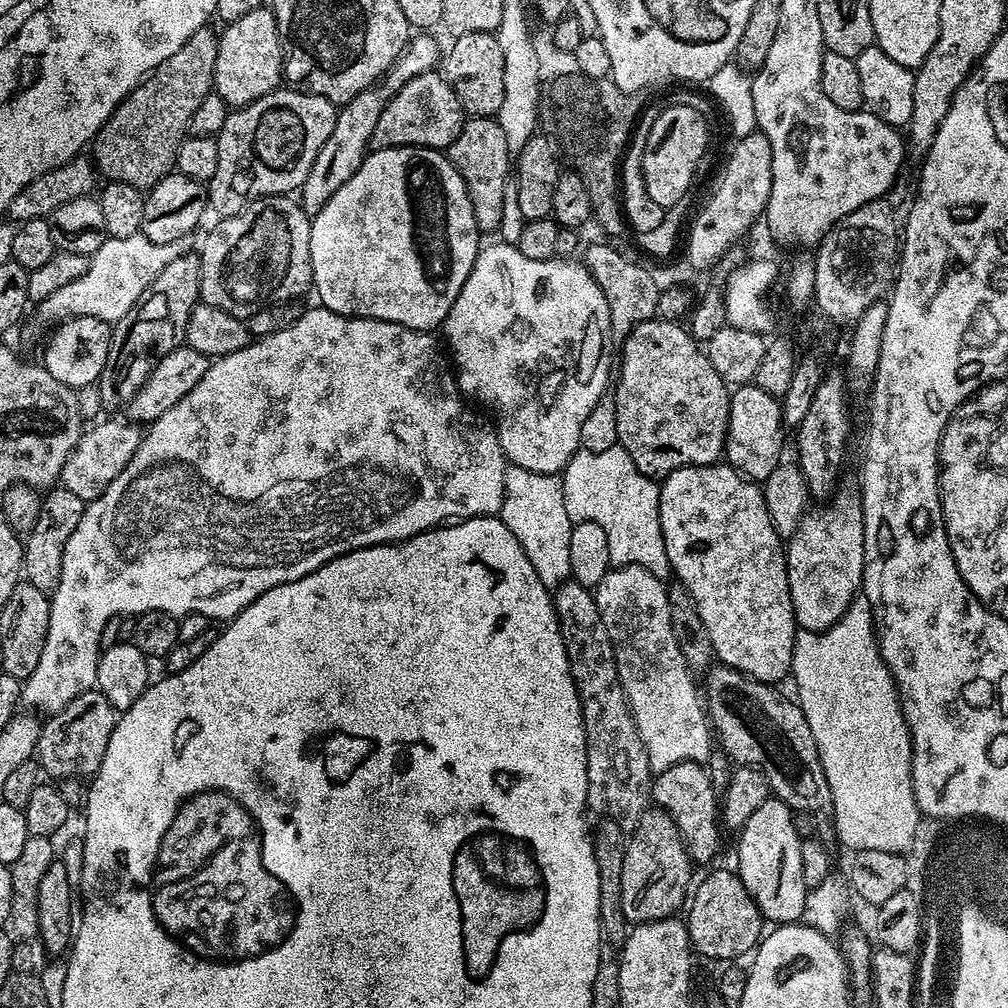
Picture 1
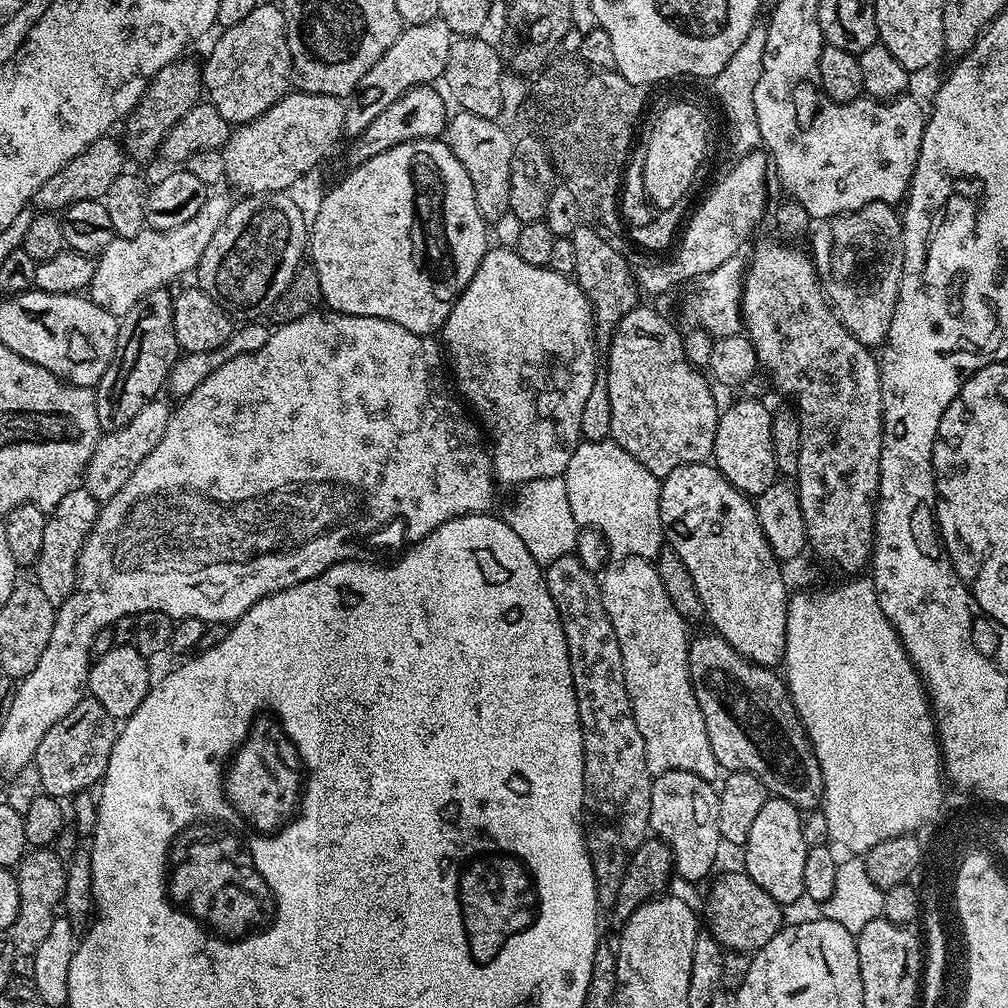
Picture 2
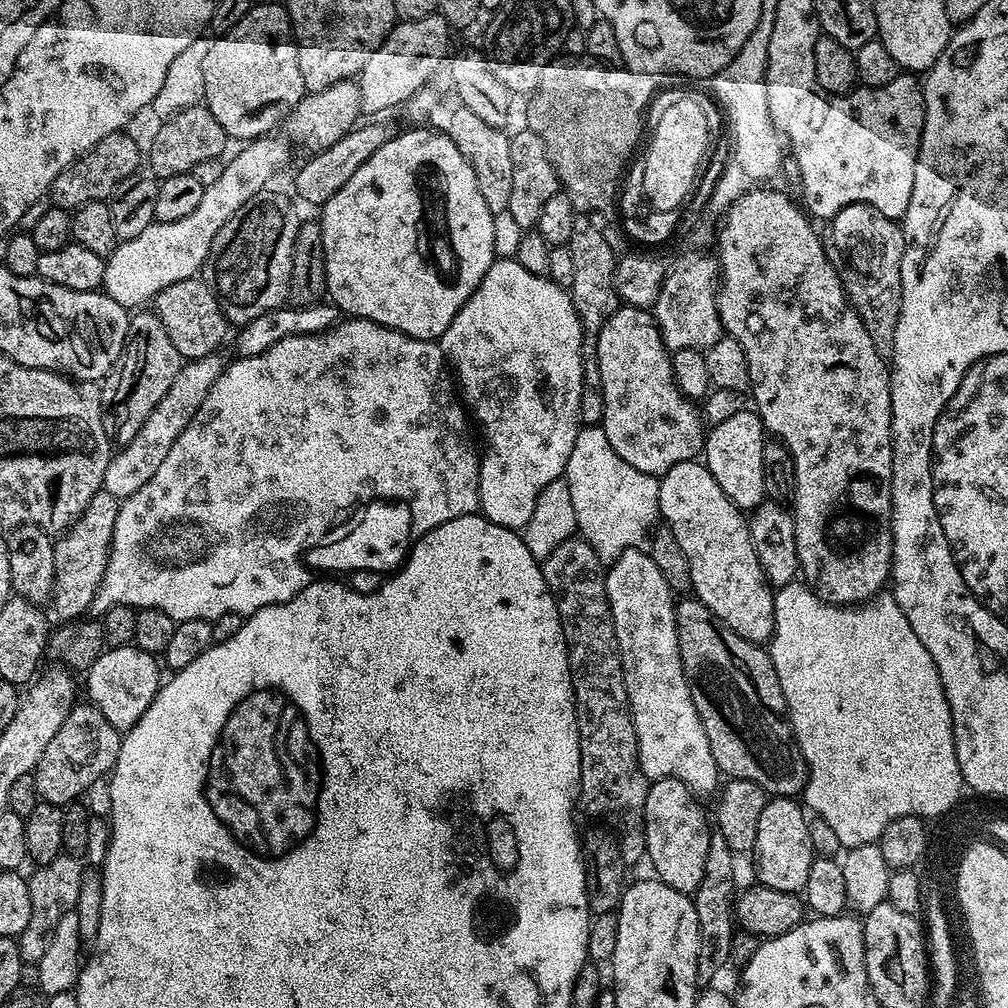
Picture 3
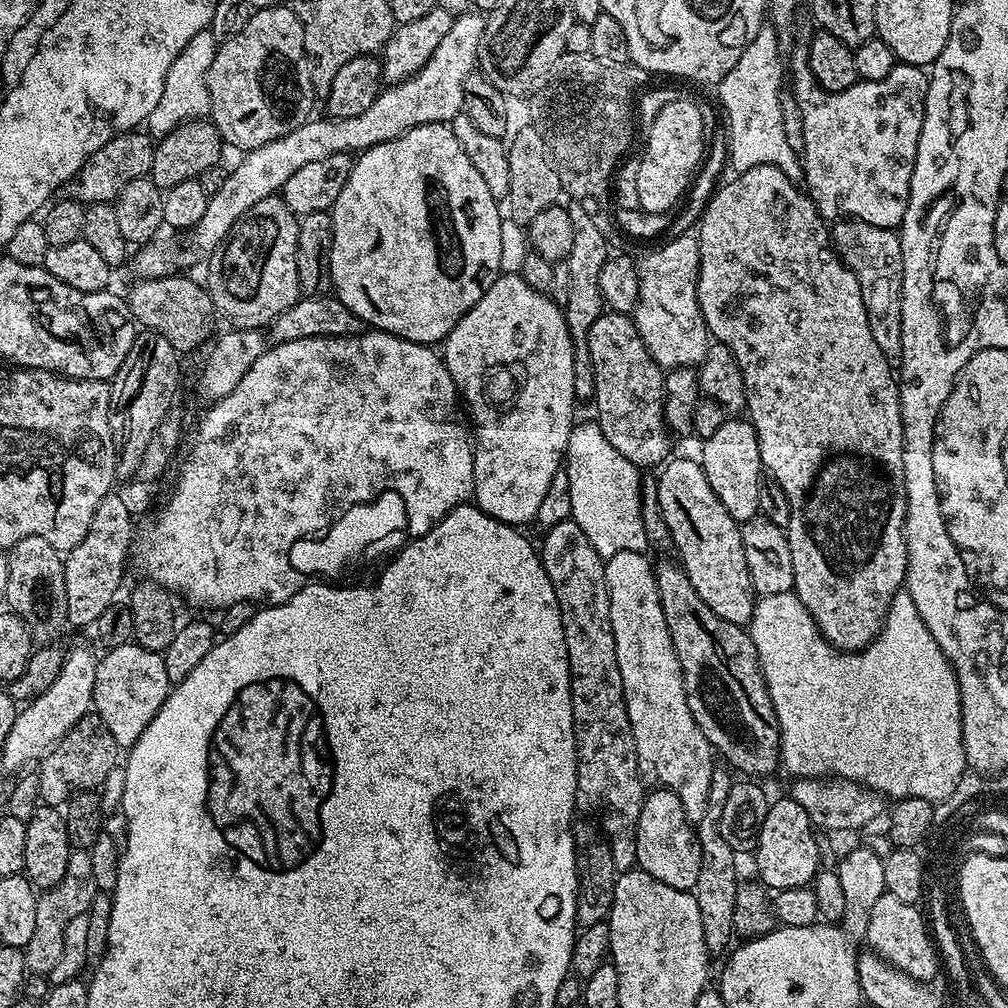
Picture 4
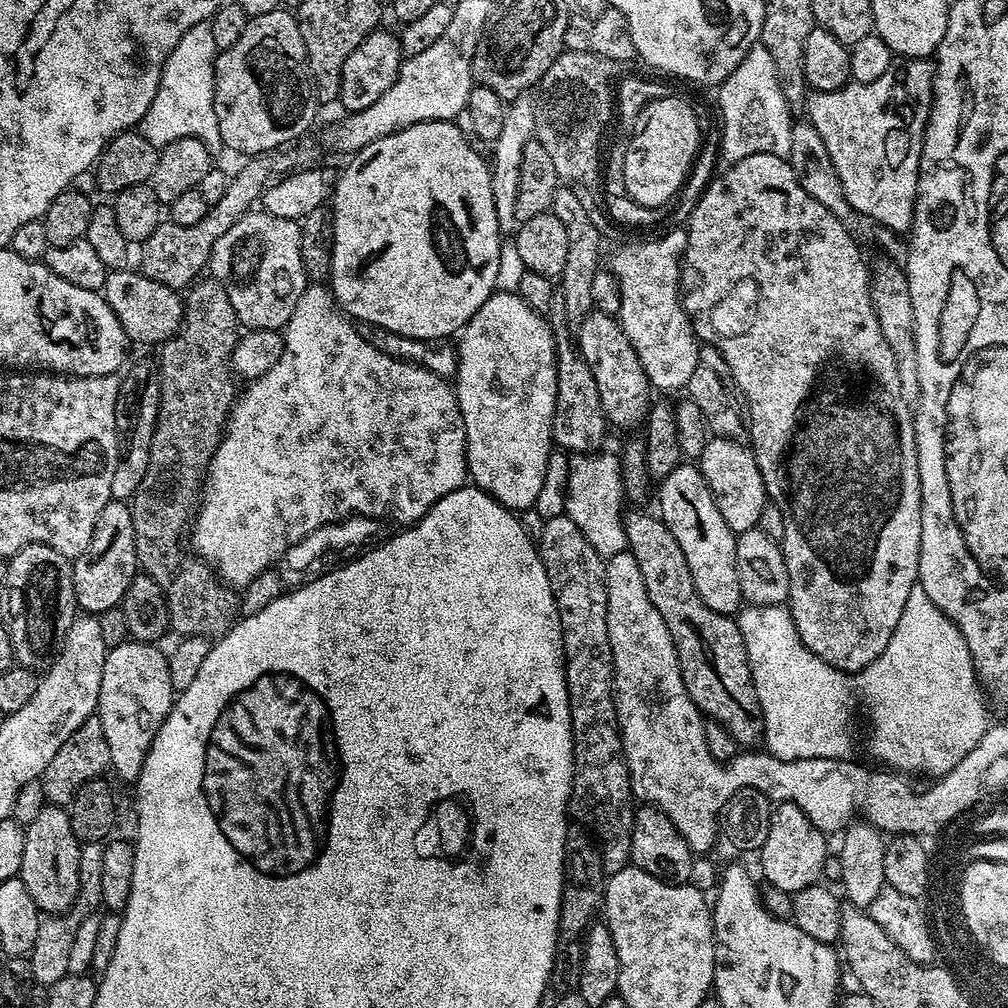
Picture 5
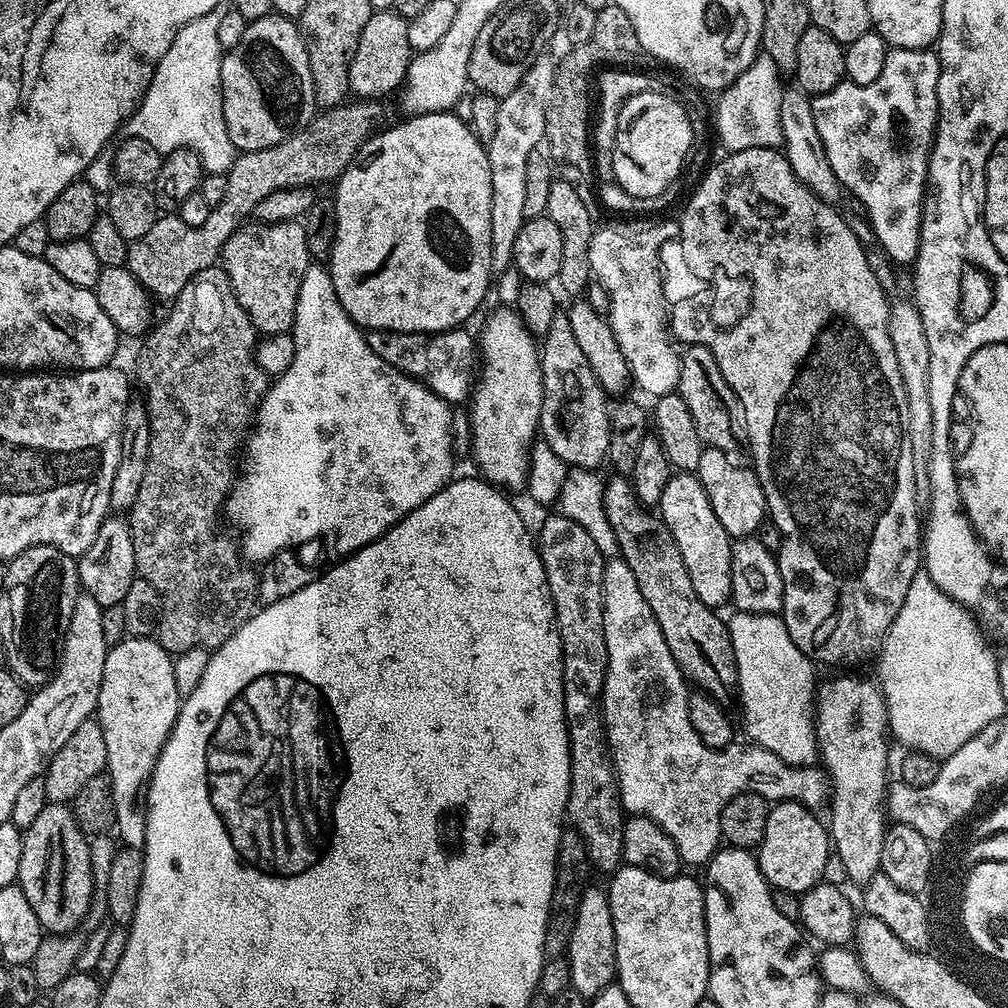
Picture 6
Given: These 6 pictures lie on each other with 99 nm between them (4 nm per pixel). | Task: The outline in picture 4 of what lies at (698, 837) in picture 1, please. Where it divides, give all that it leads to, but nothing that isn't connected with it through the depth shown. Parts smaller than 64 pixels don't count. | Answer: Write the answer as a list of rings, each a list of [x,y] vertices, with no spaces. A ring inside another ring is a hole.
[[[653,787],[644,797],[642,814],[636,823],[636,863],[639,871],[674,886],[674,890],[692,892],[698,882],[702,854],[693,821],[686,818],[686,810],[678,794],[668,788]]]

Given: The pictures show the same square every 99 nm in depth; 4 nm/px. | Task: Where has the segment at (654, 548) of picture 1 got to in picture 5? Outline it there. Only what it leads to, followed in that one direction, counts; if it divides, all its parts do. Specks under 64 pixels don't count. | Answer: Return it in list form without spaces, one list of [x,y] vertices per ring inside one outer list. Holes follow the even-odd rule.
[[[593,450],[573,455],[568,462],[568,493],[565,513],[586,534],[586,542],[605,558],[625,551],[628,546],[624,518],[626,501],[620,477],[619,455],[605,450]]]

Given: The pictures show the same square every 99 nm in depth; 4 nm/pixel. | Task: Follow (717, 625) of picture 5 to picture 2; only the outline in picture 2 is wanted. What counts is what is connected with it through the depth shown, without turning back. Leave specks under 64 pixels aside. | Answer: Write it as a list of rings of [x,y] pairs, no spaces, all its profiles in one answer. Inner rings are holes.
[[[718,634],[711,635],[691,637],[688,672],[692,675],[694,698],[698,698],[698,706],[706,722],[706,734],[710,738],[710,750],[714,750],[714,758],[724,770],[757,774],[776,772],[776,785],[773,783],[770,788],[773,797],[788,800],[797,806],[819,805],[824,798],[822,770],[781,673],[747,660],[738,654],[738,650],[734,650],[734,646],[730,646],[730,642],[726,642],[726,638]]]

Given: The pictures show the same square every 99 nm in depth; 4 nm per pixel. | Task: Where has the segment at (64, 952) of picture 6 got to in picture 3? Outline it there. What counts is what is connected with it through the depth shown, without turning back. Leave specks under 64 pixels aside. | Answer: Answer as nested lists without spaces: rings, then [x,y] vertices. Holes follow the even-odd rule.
[[[62,854],[49,864],[39,865],[35,871],[33,876],[27,877],[30,890],[30,923],[18,938],[20,956],[25,962],[37,962],[42,958],[42,954],[45,954],[47,946],[54,938],[54,932],[62,916],[67,911],[75,909],[78,890],[82,890],[82,878],[86,868],[77,857]]]

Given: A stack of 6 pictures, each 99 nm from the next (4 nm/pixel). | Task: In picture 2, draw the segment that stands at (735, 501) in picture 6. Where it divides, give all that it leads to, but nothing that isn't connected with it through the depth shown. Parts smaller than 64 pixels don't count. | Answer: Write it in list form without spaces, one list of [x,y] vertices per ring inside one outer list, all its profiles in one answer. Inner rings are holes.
[[[740,398],[737,401],[737,404],[730,405],[728,409],[725,407],[720,413],[712,460],[715,468],[730,482],[730,486],[749,498],[755,498],[762,494],[762,490],[770,490],[770,486],[778,480],[771,442],[773,413],[764,405],[763,399]]]

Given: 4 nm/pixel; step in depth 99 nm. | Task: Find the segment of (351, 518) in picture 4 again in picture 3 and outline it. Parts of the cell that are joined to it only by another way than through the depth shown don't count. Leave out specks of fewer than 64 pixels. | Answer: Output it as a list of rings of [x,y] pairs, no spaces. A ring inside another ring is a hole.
[[[369,501],[360,512],[362,514],[356,523],[346,534],[333,537],[330,541],[309,548],[303,556],[304,563],[311,571],[322,570],[324,574],[336,574],[332,572],[384,572],[391,573],[401,567],[412,545],[413,518],[410,506],[400,501]]]

